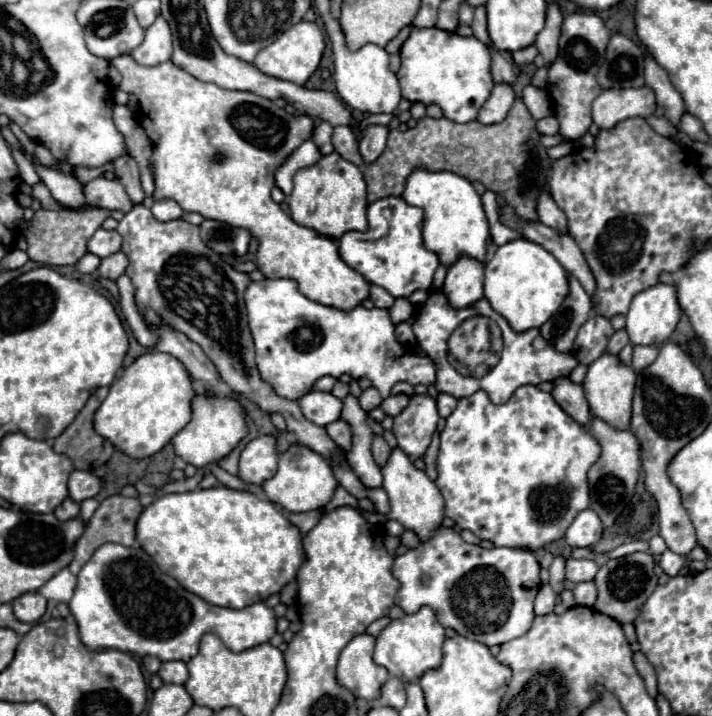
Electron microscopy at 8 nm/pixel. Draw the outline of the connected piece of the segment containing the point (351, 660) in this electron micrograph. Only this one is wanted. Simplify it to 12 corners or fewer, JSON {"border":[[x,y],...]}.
{"border":[[374,636],[340,652],[336,680],[356,698],[378,700],[388,670],[374,664]]}

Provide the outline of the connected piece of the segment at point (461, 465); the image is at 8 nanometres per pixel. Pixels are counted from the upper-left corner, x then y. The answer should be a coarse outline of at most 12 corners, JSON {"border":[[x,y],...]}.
{"border":[[526,384],[460,398],[444,514],[538,550],[588,508],[588,426]]}

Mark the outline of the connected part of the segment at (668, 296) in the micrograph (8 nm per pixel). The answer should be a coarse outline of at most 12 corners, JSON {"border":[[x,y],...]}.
{"border":[[656,284],[634,296],[626,332],[634,346],[670,338],[676,288]]}

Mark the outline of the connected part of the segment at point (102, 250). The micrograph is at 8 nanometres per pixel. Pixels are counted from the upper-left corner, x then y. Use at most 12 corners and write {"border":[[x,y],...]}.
{"border":[[96,230],[88,252],[106,258],[120,250],[116,230]]}

